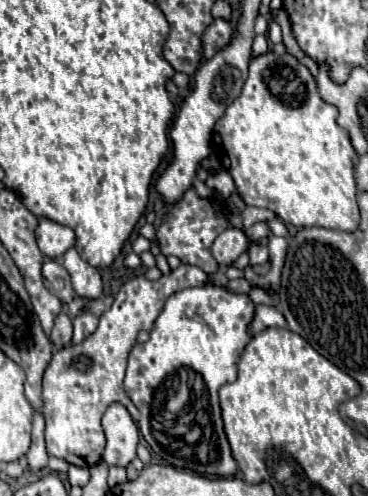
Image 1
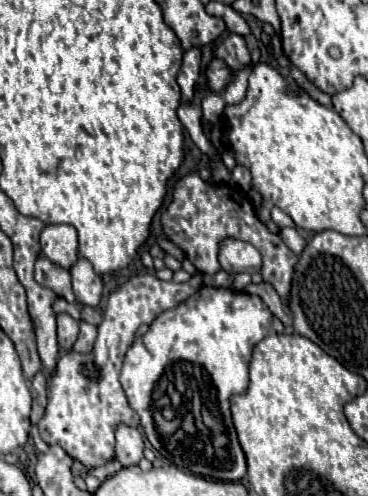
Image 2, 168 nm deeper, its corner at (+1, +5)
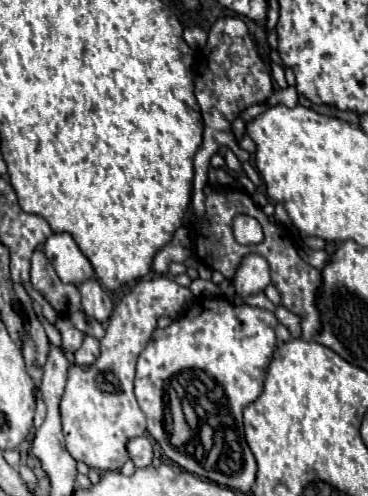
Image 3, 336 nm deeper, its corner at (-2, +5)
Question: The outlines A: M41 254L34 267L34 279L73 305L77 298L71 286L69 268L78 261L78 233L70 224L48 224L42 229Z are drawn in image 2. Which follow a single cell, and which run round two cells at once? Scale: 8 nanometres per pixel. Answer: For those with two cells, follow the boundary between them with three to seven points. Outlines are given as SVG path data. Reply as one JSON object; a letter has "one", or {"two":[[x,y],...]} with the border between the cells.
{"A":{"two":[[41,254],[55,263],[68,269]]}}

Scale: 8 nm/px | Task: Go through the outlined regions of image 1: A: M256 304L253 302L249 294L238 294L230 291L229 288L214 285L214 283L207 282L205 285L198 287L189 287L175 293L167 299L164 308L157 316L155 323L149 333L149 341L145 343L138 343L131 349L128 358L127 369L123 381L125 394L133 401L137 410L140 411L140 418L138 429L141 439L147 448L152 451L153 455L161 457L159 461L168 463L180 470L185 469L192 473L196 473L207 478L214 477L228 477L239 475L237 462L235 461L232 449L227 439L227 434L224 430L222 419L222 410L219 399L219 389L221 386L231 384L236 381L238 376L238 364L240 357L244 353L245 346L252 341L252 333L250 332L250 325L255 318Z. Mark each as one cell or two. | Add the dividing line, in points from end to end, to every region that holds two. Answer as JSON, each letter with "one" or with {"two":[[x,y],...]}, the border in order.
{"A":"one"}

